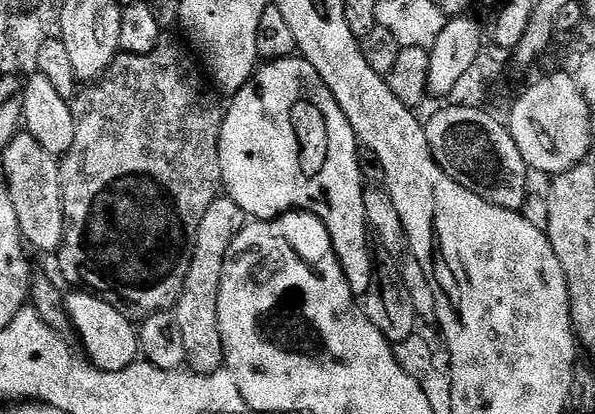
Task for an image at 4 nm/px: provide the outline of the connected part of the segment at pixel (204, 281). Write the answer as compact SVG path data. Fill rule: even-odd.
M229 196L215 198L213 204L209 204L205 217L201 220L201 228L197 232L197 240L189 264L189 272L185 276L183 291L174 309L185 339L186 365L194 373L211 374L215 370L224 369L223 341L219 331L217 300L221 292L223 265L227 259L227 253L233 240L241 233L248 221L249 215Z

